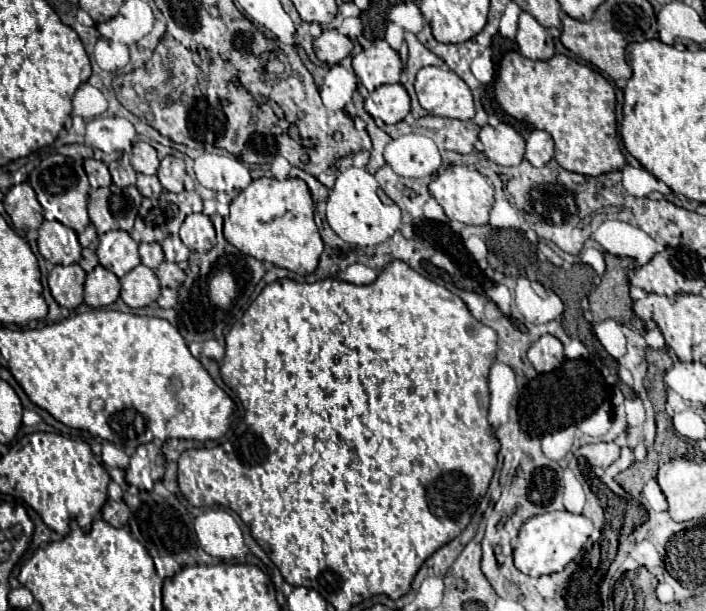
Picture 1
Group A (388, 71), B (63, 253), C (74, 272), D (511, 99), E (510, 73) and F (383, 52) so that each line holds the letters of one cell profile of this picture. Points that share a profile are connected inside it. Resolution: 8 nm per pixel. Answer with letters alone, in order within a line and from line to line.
A F
B
C
D E

